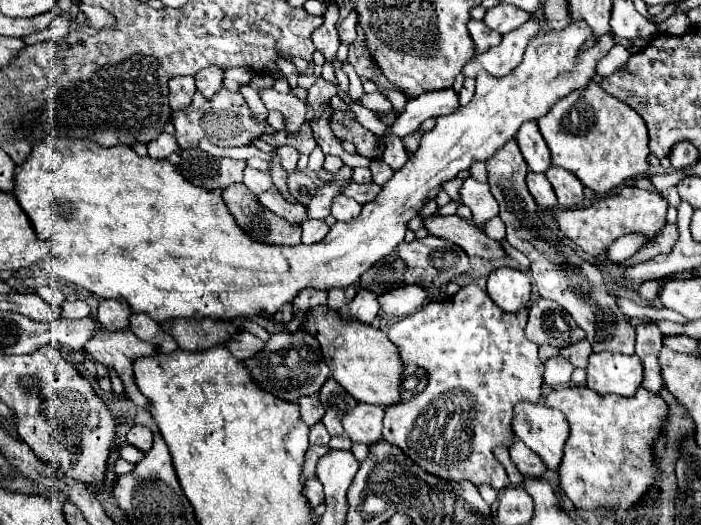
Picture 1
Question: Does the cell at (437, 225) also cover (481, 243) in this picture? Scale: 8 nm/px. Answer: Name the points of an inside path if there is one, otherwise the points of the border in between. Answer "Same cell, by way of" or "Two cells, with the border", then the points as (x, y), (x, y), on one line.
Same cell, by way of (459, 232)

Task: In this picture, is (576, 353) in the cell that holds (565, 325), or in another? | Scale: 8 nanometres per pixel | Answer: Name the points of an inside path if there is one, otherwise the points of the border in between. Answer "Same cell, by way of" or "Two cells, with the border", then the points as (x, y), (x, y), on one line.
Two cells, with the border (559, 349), (566, 348), (567, 346), (571, 346), (571, 344), (576, 344), (577, 342), (585, 340)

